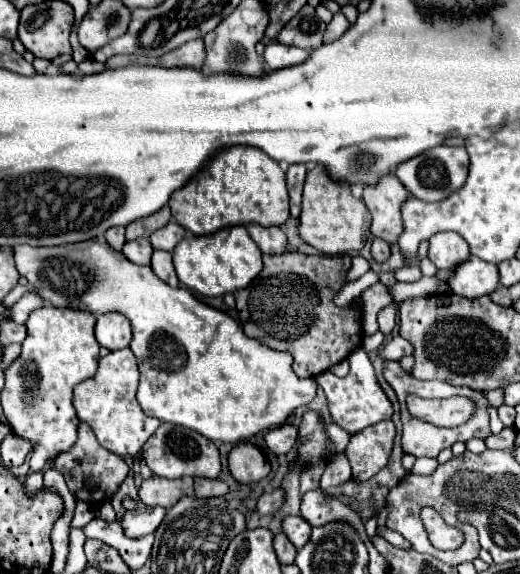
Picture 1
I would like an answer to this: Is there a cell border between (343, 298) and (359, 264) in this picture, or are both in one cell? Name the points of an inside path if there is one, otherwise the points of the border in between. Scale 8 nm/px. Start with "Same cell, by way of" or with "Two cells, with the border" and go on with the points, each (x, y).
Two cells, with the border (347, 283), (353, 283), (359, 280), (361, 276), (364, 276), (365, 273), (367, 273), (371, 269)

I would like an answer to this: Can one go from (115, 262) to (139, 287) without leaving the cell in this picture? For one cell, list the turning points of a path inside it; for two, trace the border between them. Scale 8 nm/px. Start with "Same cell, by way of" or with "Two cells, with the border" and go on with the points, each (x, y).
Same cell, by way of (123, 279)

